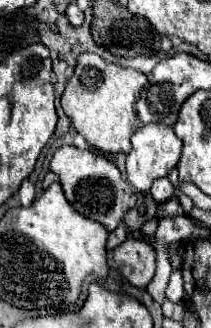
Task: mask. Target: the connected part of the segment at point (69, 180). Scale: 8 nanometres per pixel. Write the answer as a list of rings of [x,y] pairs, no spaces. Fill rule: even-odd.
[[[61,146],[55,150],[49,168],[59,176],[69,204],[85,218],[91,218],[103,224],[109,232],[113,232],[117,224],[123,220],[125,212],[137,204],[135,190],[121,178],[121,172],[117,170],[117,166],[93,150]]]

